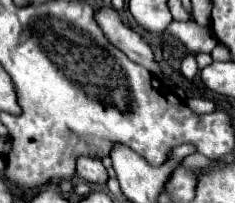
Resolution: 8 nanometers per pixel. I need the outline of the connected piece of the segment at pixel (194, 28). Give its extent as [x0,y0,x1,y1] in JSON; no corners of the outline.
[164,22,218,54]

